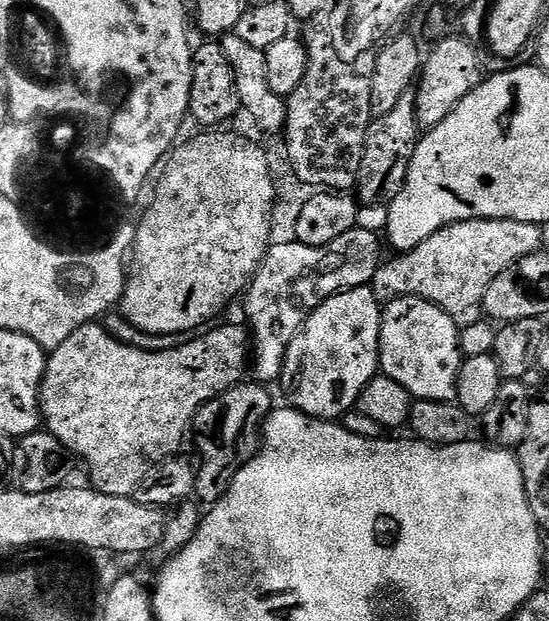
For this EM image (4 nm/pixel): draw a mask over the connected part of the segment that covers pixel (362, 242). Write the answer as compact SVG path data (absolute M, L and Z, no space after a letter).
M359 226L344 232L344 236L336 236L336 240L332 240L332 244L327 246L309 246L297 240L289 241L275 241L271 245L263 256L258 271L254 273L249 286L244 291L247 318L245 321L248 323L248 333L252 339L252 374L254 370L253 377L262 384L277 383L281 379L288 344L292 344L292 340L298 335L298 329L302 327L306 317L321 302L328 300L340 290L351 290L357 286L371 285L376 272L384 261L383 239L375 231L365 230Z

